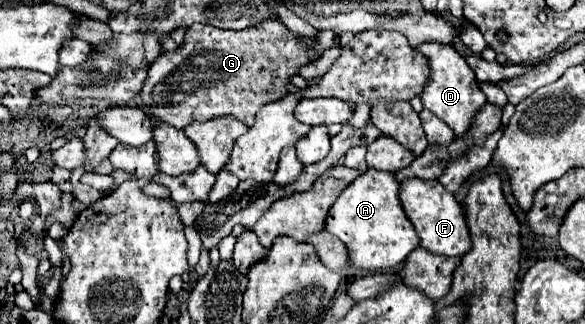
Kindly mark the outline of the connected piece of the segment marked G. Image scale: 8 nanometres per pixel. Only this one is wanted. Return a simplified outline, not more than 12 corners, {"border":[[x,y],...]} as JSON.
{"border":[[193,24],[149,66],[141,104],[175,128],[235,116],[251,126],[307,50],[285,24]]}

